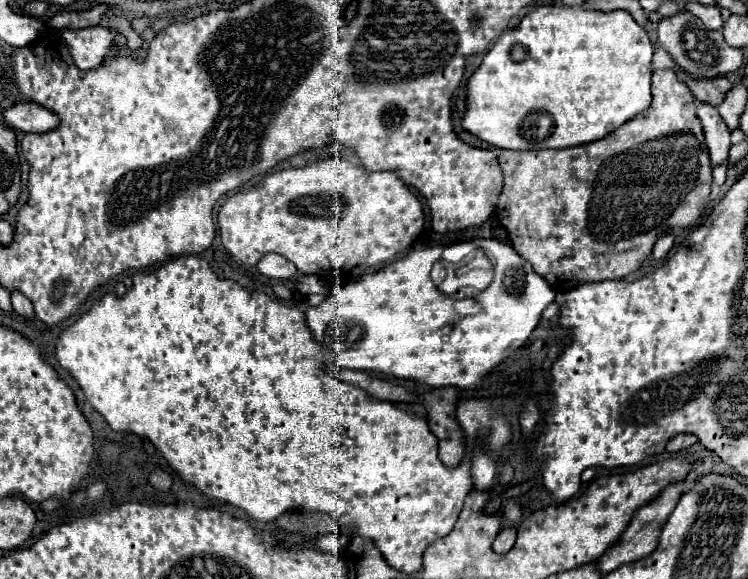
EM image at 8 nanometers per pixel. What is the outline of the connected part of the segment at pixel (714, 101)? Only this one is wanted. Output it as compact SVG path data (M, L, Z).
M676 71L676 75L694 91L694 95L702 101L702 103L710 103L714 107L720 105L720 99L728 93L728 87L732 87L732 83L726 77L718 77L718 79L692 79L682 71Z

